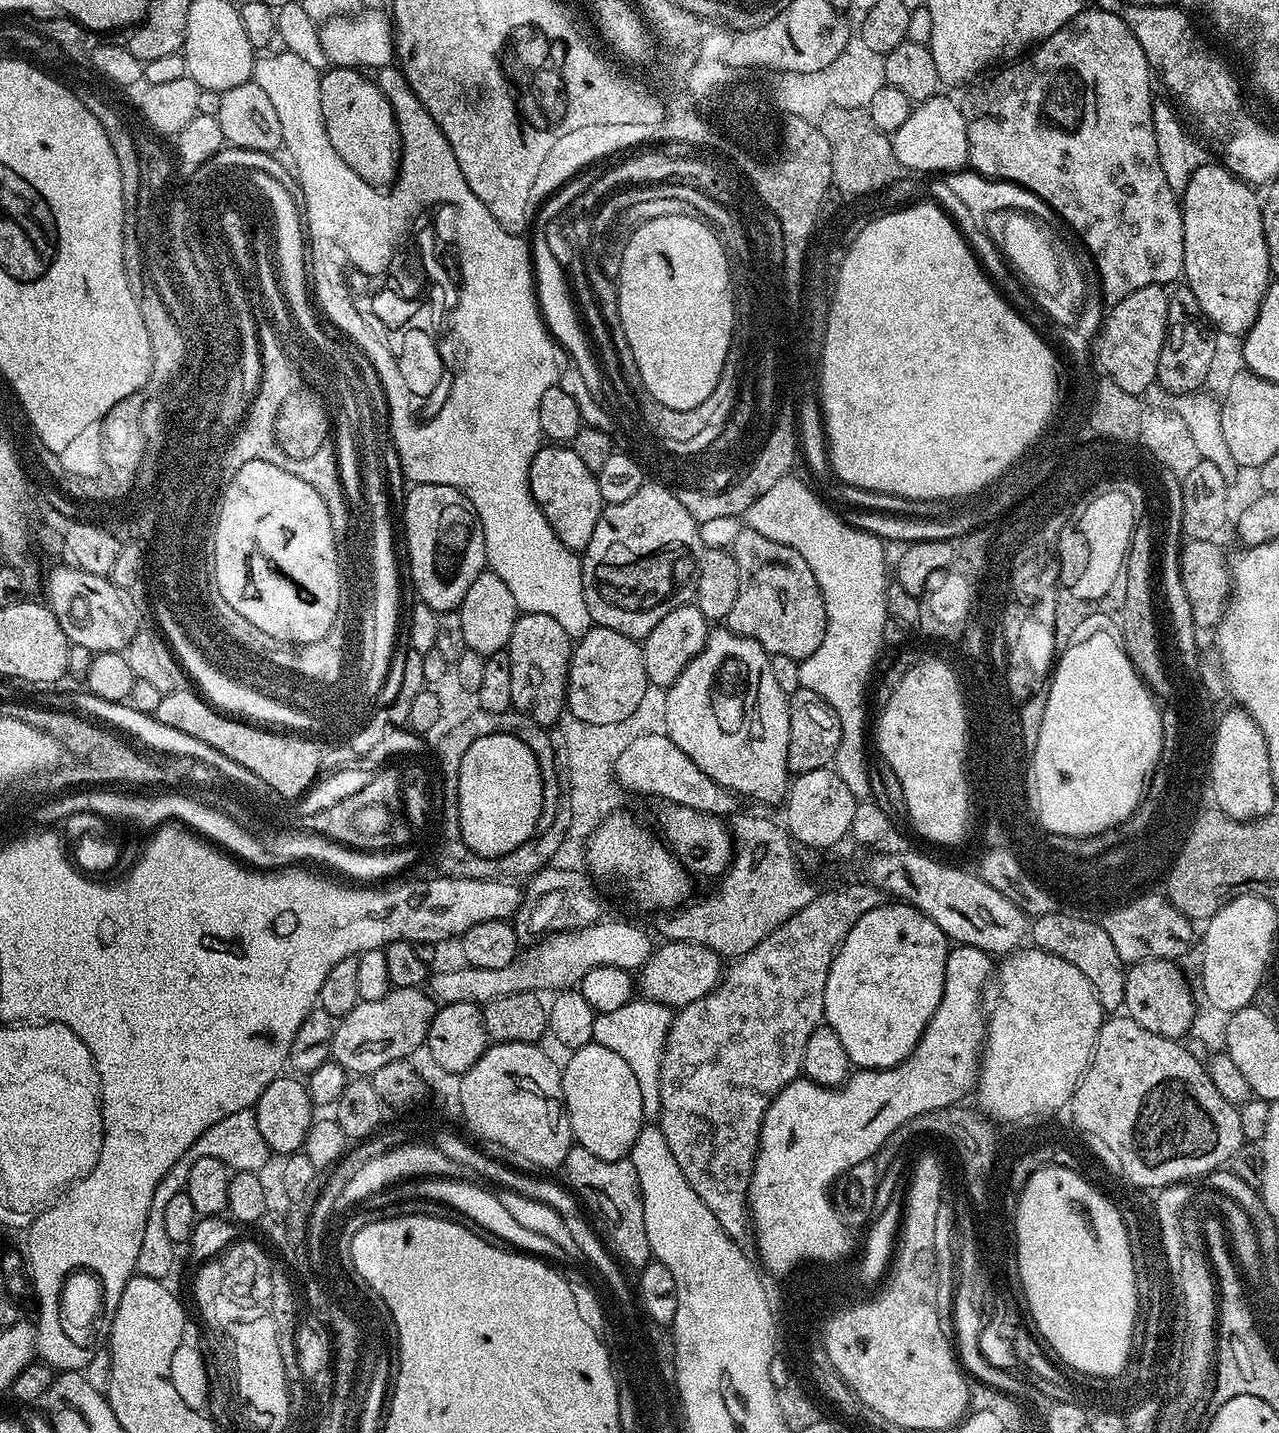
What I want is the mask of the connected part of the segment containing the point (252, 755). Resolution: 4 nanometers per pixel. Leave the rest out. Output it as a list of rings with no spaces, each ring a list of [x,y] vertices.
[[[185,686],[174,692],[163,693],[156,702],[156,720],[166,726],[174,726],[174,730],[182,730],[182,734],[190,734],[190,738],[198,738],[198,742],[206,742],[206,746],[214,746],[214,750],[222,750],[226,758],[234,758],[234,762],[239,762],[246,766],[246,770],[258,774],[266,786],[274,786],[284,800],[295,801],[312,788],[322,772],[322,757],[317,747],[303,743],[298,734],[279,736],[279,731],[233,718],[214,708],[203,695],[195,696],[190,688]]]

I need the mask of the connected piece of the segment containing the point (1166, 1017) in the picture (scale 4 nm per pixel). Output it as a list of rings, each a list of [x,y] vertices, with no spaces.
[[[1147,960],[1127,969],[1126,998],[1123,1011],[1133,1020],[1159,1036],[1180,1040],[1192,1031],[1198,1000],[1188,989],[1188,980],[1176,960]]]

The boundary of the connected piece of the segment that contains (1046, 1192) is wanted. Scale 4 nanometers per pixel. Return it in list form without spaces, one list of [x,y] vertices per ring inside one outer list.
[[[1053,1162],[1039,1167],[1025,1182],[1015,1201],[1016,1217],[1016,1254],[1018,1283],[1024,1287],[1024,1300],[1028,1303],[1028,1312],[1036,1323],[1035,1331],[1048,1344],[1049,1349],[1059,1356],[1060,1361],[1068,1364],[1077,1374],[1084,1372],[1088,1376],[1116,1376],[1119,1377],[1126,1366],[1128,1356],[1128,1332],[1132,1332],[1132,1312],[1136,1312],[1136,1292],[1132,1292],[1132,1264],[1128,1264],[1129,1249],[1128,1227],[1116,1204],[1097,1185],[1085,1178],[1075,1167],[1059,1168],[1059,1163]]]

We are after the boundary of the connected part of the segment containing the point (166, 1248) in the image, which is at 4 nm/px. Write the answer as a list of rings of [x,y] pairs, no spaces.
[[[252,1108],[238,1110],[238,1114],[230,1114],[230,1118],[222,1118],[222,1122],[214,1122],[214,1126],[210,1126],[210,1130],[200,1135],[194,1142],[194,1146],[190,1146],[190,1150],[186,1150],[186,1154],[182,1154],[182,1158],[178,1158],[178,1162],[174,1162],[170,1170],[166,1170],[162,1182],[158,1182],[154,1190],[154,1199],[150,1201],[150,1214],[146,1218],[146,1234],[142,1234],[142,1250],[138,1250],[138,1262],[136,1263],[136,1272],[139,1275],[161,1282],[169,1279],[167,1276],[172,1272],[172,1263],[176,1260],[178,1248],[167,1236],[166,1226],[162,1223],[166,1205],[170,1203],[170,1198],[174,1198],[174,1194],[187,1189],[190,1166],[194,1166],[198,1158],[207,1156],[218,1158],[218,1162],[222,1162],[233,1173],[259,1173],[260,1168],[266,1167],[270,1153],[266,1146],[266,1138],[262,1138],[261,1132],[258,1131],[255,1111]]]

